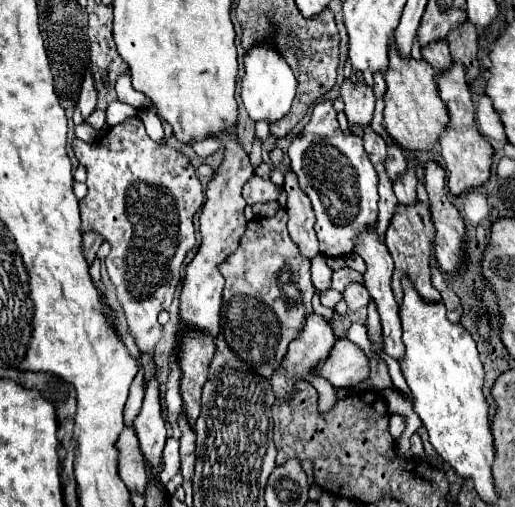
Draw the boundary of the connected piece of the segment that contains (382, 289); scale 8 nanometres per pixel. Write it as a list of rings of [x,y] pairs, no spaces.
[[[376,227],[368,229],[366,233],[362,233],[362,237],[358,237],[358,245],[356,245],[356,253],[366,261],[366,273],[364,273],[364,285],[370,293],[370,297],[374,299],[380,319],[382,319],[382,329],[384,329],[384,351],[386,355],[390,355],[392,359],[400,361],[404,357],[404,343],[402,343],[402,329],[400,329],[400,315],[398,315],[398,303],[394,301],[392,289],[390,289],[390,281],[392,281],[392,271],[394,271],[394,263],[392,257],[386,249],[386,245],[378,239]]]

